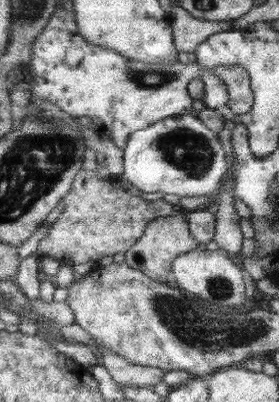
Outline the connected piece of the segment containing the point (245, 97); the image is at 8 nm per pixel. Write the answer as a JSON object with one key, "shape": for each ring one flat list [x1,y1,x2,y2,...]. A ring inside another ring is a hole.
{"shape":[[219,65,213,69,215,76,225,82,228,99,228,107,231,112,241,115,252,109,254,93,250,88,250,79,245,69,239,65]]}

